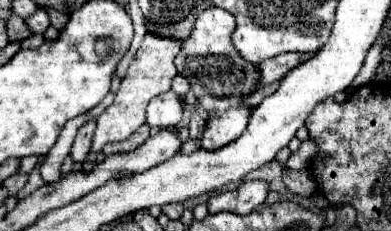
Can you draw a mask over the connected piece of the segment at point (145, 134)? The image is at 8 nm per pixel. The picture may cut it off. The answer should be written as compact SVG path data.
M143 124L133 136L129 136L125 142L117 142L117 144L107 144L103 148L103 154L105 156L111 156L111 154L123 154L123 152L133 152L135 148L139 148L145 140L149 138L149 126Z

